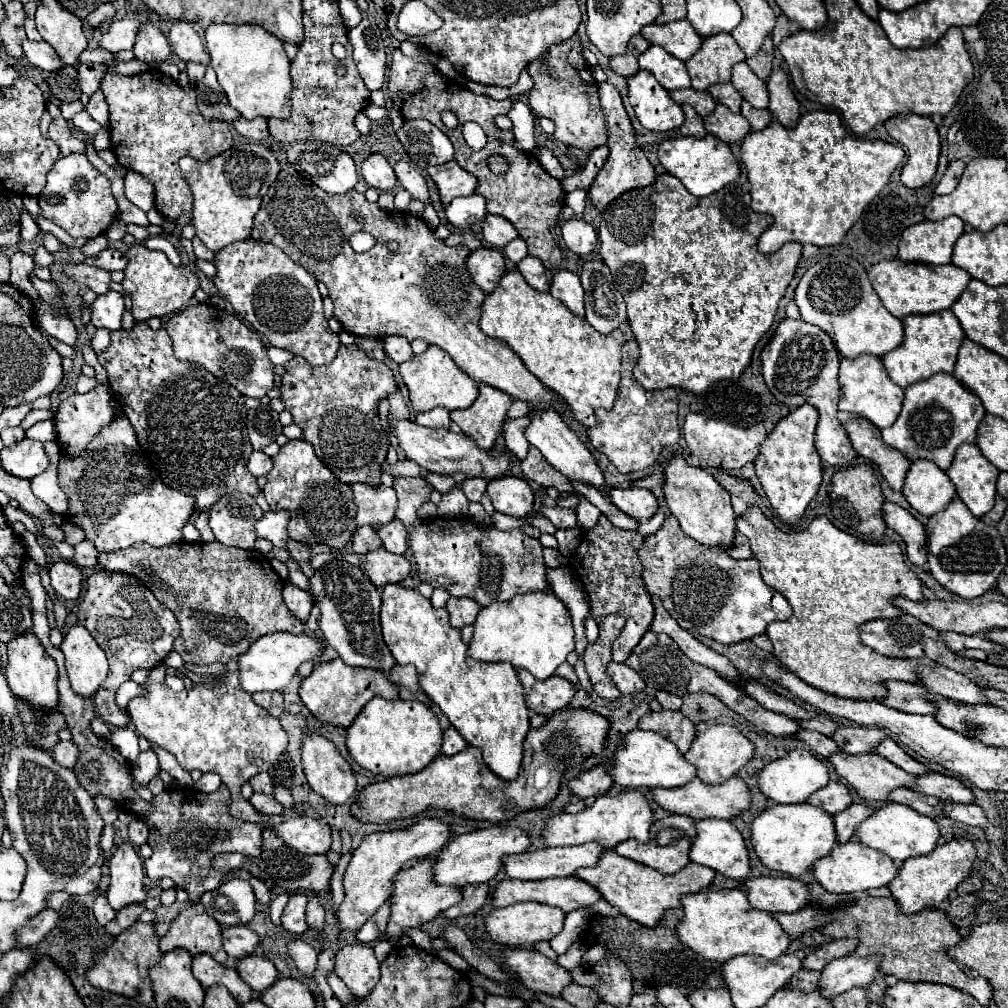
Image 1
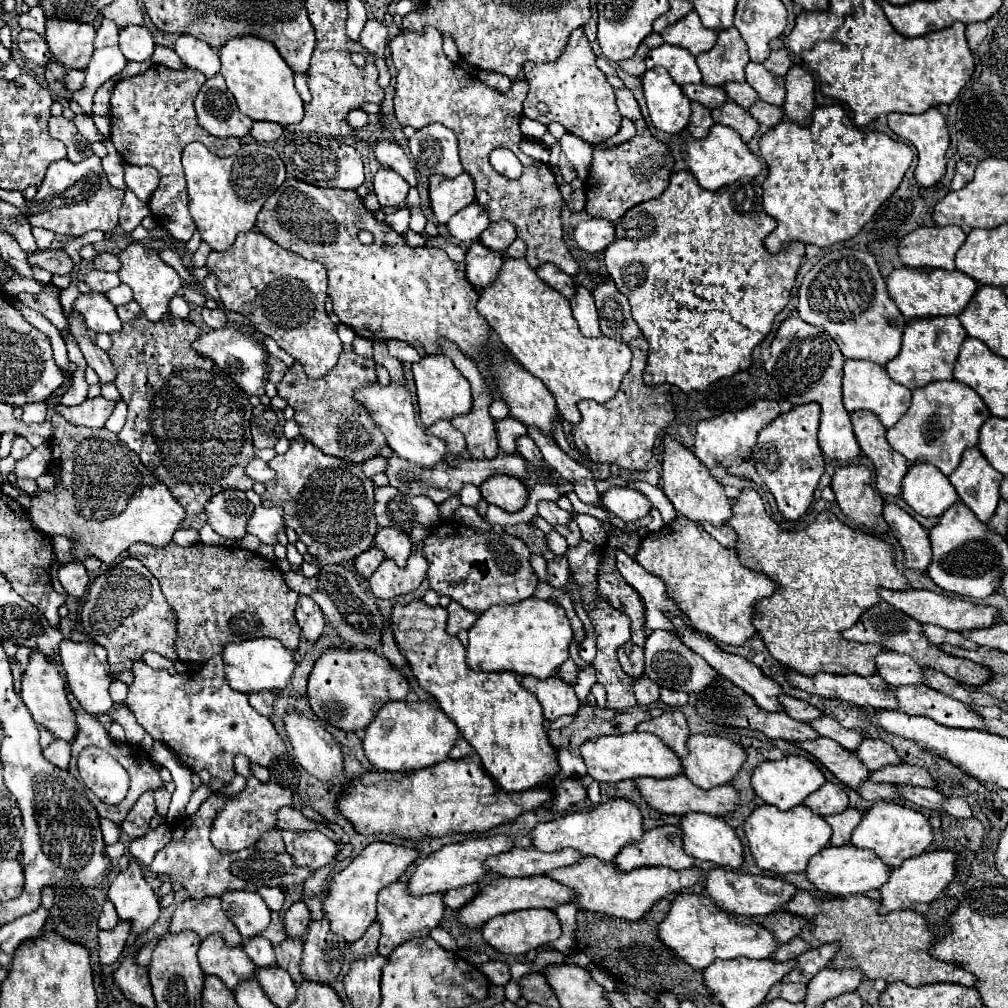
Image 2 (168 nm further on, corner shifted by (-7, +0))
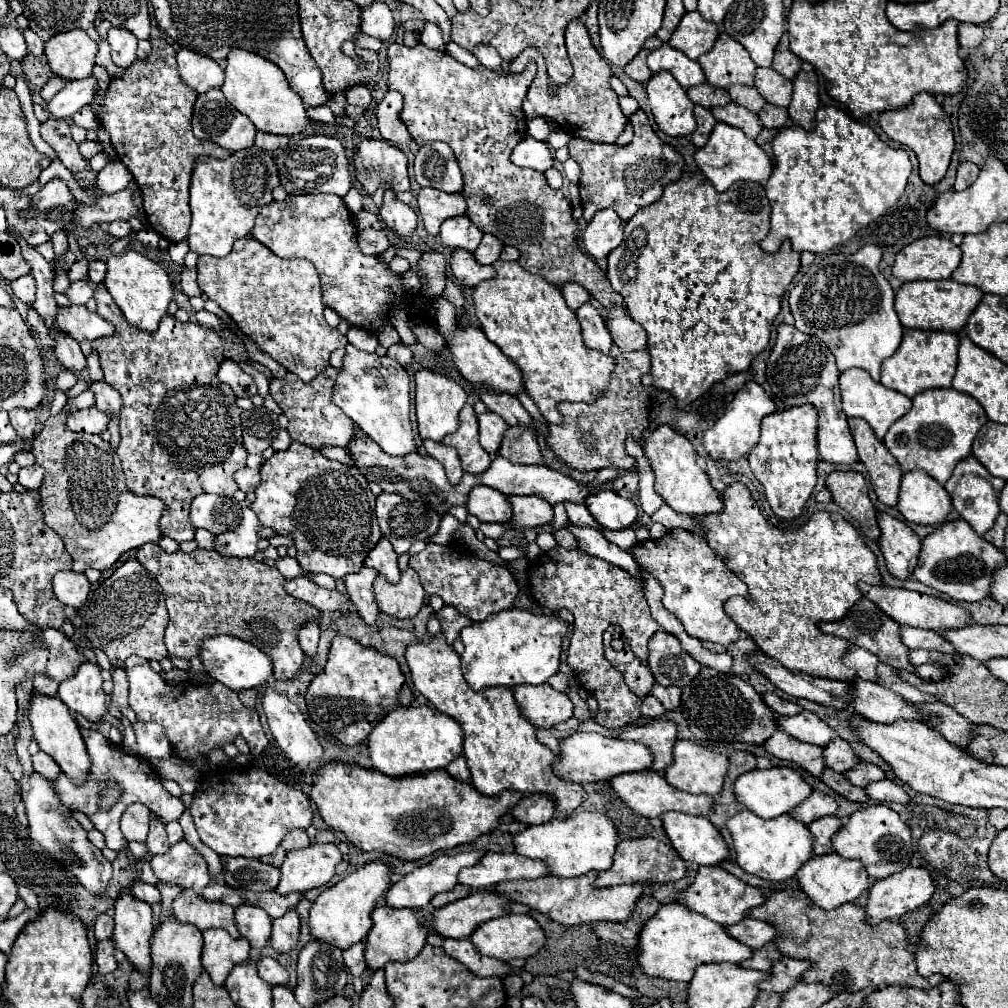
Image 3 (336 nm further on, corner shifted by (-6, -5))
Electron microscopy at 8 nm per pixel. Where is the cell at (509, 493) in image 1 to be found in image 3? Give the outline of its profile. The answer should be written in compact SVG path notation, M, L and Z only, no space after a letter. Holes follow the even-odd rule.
M474 486L468 496L468 514L474 514L480 522L510 522L512 508L506 494L496 488Z

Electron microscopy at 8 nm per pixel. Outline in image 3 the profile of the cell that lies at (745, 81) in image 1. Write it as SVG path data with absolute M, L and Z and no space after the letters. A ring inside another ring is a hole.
M756 68L754 78L756 90L762 94L762 98L774 106L788 106L792 98L792 82L784 78L782 74L774 72L772 68Z

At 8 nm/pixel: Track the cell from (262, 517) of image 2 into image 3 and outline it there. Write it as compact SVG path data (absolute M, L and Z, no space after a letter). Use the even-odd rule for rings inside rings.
M244 508L244 522L226 534L216 536L216 544L218 544L218 552L222 556L254 556L256 554L256 544L260 540L260 520L258 516L252 512L252 508Z

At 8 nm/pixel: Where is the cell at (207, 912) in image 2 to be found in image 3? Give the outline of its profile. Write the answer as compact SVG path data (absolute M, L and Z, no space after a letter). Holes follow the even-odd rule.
M184 890L174 900L174 918L184 924L196 926L200 932L208 928L224 928L232 938L238 938L234 926L234 908L224 902L206 902L192 890Z

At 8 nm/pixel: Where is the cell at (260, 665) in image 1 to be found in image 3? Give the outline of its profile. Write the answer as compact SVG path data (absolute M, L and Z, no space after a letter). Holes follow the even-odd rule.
M234 636L206 638L202 642L200 658L204 662L204 668L206 668L208 676L222 682L224 686L228 686L234 692L248 690L248 688L260 688L260 686L264 686L268 682L270 676L274 676L272 660L262 650L258 650L256 646L252 646L248 642L242 642L242 640L234 638Z

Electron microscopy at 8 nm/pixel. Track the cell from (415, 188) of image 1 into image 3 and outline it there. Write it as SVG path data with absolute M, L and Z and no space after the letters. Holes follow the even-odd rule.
M366 140L358 144L354 158L356 178L362 182L366 194L374 194L382 182L390 184L394 192L410 191L408 160L404 152L386 140Z

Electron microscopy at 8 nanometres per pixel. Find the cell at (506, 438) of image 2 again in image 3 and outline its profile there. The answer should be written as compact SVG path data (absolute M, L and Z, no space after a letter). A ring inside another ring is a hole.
M486 412L478 416L480 424L480 444L488 454L496 454L502 446L502 436L508 428L508 424L494 412Z

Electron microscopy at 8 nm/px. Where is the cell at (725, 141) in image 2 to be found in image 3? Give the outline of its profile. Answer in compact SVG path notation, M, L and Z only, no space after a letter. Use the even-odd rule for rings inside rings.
M718 122L708 138L708 144L704 148L698 148L694 154L696 166L702 170L702 174L710 180L710 184L718 192L726 192L736 180L750 180L750 182L762 182L768 180L772 174L772 162L766 156L766 152L750 138L746 138L740 128L728 126L724 122Z

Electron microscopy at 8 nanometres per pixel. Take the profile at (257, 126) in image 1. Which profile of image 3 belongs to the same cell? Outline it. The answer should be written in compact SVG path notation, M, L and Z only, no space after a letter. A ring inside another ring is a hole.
M256 132L256 142L254 142L258 148L264 148L264 150L278 150L278 148L284 148L288 144L288 138L286 136L276 136L276 134L266 134L266 132Z

